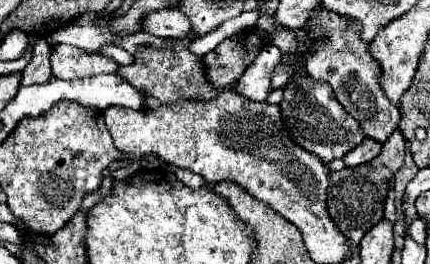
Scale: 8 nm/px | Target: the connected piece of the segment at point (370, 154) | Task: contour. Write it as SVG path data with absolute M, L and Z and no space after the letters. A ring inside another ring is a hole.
M364 138L358 148L354 148L352 152L348 152L344 156L344 164L346 166L360 166L360 164L366 164L366 162L374 160L380 152L382 152L382 144L378 144L376 140Z

